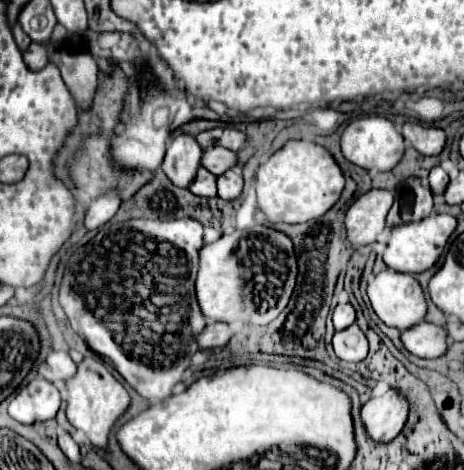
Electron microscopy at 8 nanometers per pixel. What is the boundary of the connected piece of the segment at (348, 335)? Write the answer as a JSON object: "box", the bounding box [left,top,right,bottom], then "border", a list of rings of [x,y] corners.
{"box":[332,325,368,363],"border":[[[350,325],[348,329],[334,333],[332,347],[336,357],[346,363],[360,363],[368,355],[368,341],[358,325]]]}

